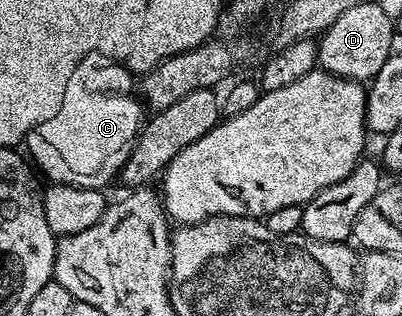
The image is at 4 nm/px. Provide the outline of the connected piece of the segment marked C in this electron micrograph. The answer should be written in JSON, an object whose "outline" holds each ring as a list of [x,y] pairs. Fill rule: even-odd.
{"outline":[[[105,64],[90,78],[89,93],[75,95],[75,92],[69,92],[57,114],[30,131],[25,138],[26,153],[48,181],[101,190],[118,177],[145,122],[145,108],[139,100],[137,102],[129,94],[107,92],[129,89],[129,79],[131,74],[122,65]]]}

